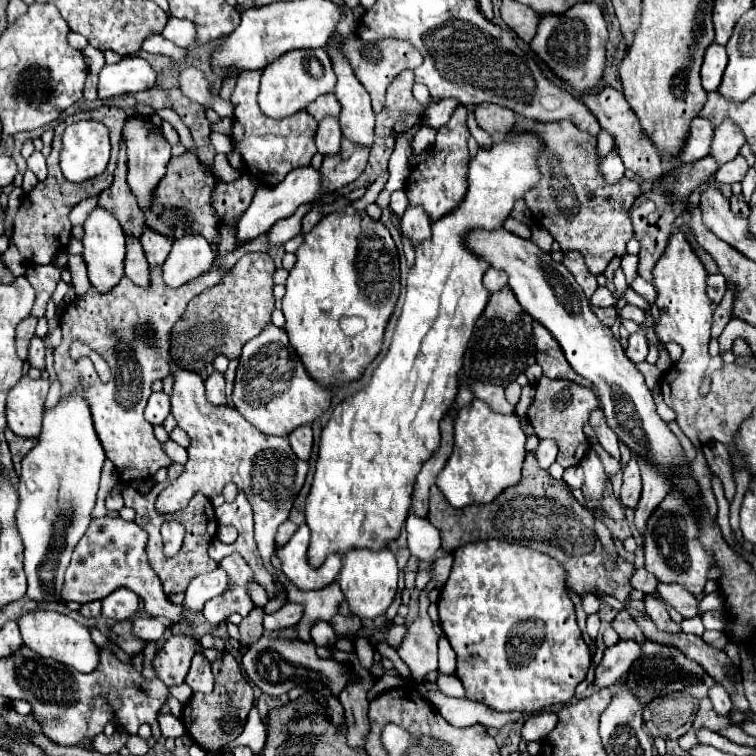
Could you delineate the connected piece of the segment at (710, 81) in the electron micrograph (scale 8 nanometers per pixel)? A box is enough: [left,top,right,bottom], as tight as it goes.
[701,42,727,92]

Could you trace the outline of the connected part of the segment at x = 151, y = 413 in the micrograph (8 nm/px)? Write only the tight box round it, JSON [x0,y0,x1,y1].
[145,392,171,424]

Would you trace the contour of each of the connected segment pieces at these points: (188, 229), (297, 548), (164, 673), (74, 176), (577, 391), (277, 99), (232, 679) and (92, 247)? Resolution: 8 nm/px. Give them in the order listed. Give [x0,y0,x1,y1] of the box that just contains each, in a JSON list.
[[145,152,221,246],[277,524,341,592],[153,634,199,686],[61,122,109,182],[527,376,599,468],[257,48,337,120],[181,652,253,752],[83,208,125,294]]

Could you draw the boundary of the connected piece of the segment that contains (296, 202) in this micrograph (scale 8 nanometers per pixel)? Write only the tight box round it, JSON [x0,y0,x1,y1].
[237,166,319,242]

